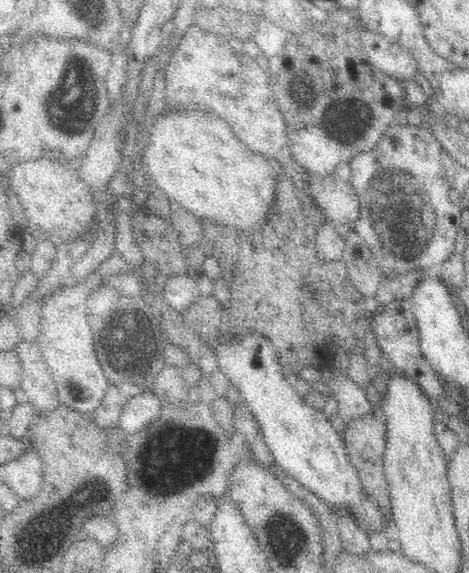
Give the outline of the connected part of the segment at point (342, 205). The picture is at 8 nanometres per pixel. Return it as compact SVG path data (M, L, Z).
M315 176L313 183L315 185L311 187L311 196L315 203L319 203L319 207L323 207L329 222L347 225L349 232L355 232L355 225L361 217L361 204L353 186L342 182L337 176L323 179Z

